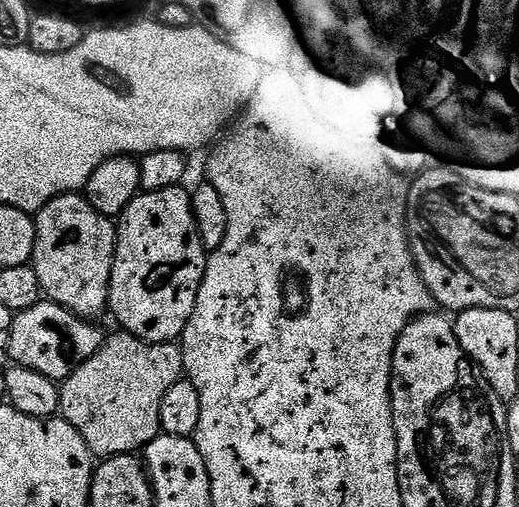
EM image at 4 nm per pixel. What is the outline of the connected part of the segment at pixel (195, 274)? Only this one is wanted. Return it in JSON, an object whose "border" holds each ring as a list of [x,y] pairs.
{"border":[[[184,185],[172,186],[171,188],[163,188],[159,192],[151,192],[146,190],[138,193],[136,198],[131,200],[131,204],[127,204],[127,208],[116,219],[117,228],[117,251],[113,257],[113,271],[111,272],[111,280],[109,281],[109,305],[108,313],[117,317],[117,322],[122,331],[126,334],[134,334],[139,340],[144,342],[168,342],[180,339],[181,333],[187,328],[187,320],[191,320],[191,312],[197,303],[197,293],[203,284],[203,276],[205,275],[205,264],[207,261],[207,251],[205,245],[201,243],[201,237],[197,231],[197,221],[193,215],[193,201],[190,191]]]}

